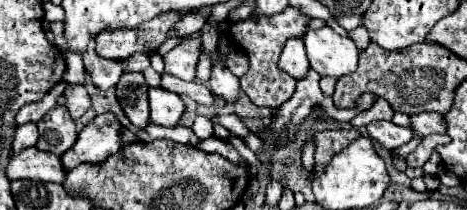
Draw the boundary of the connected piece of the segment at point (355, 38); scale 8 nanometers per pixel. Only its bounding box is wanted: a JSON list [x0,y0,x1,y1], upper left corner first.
[347,27,369,51]

